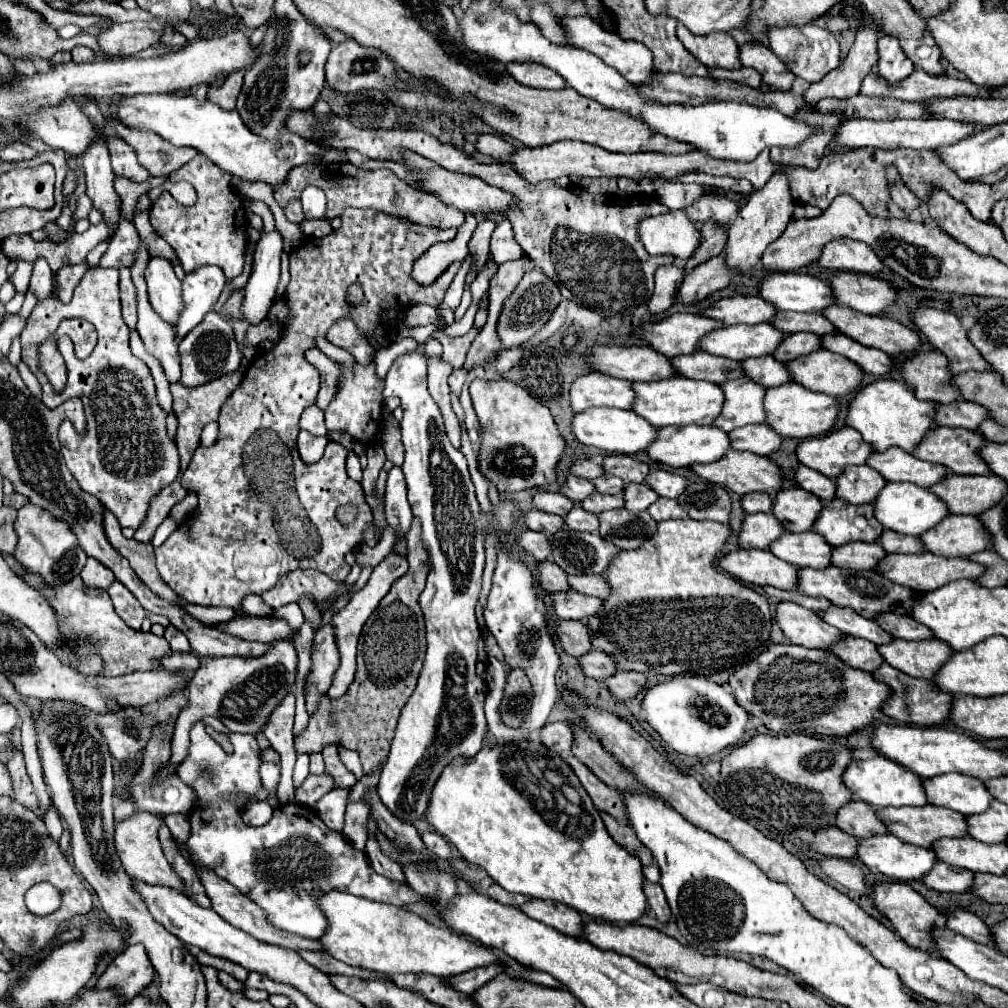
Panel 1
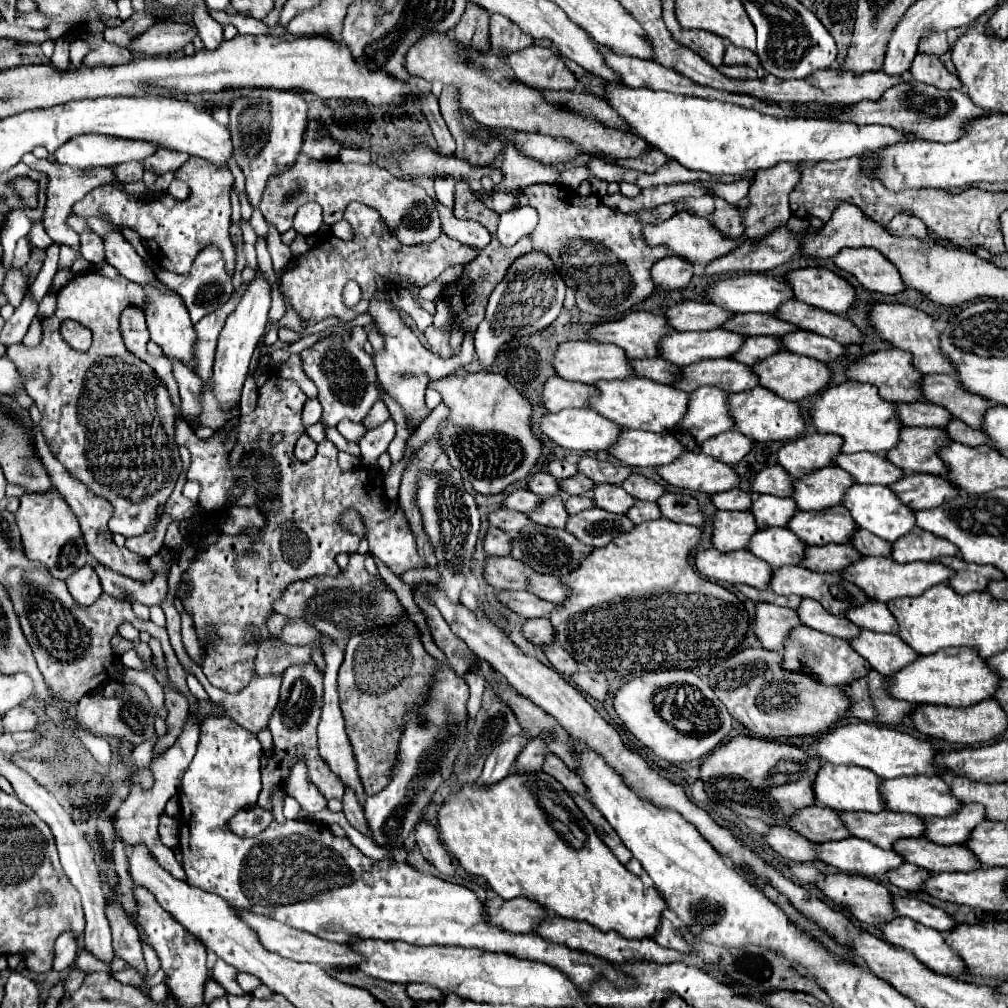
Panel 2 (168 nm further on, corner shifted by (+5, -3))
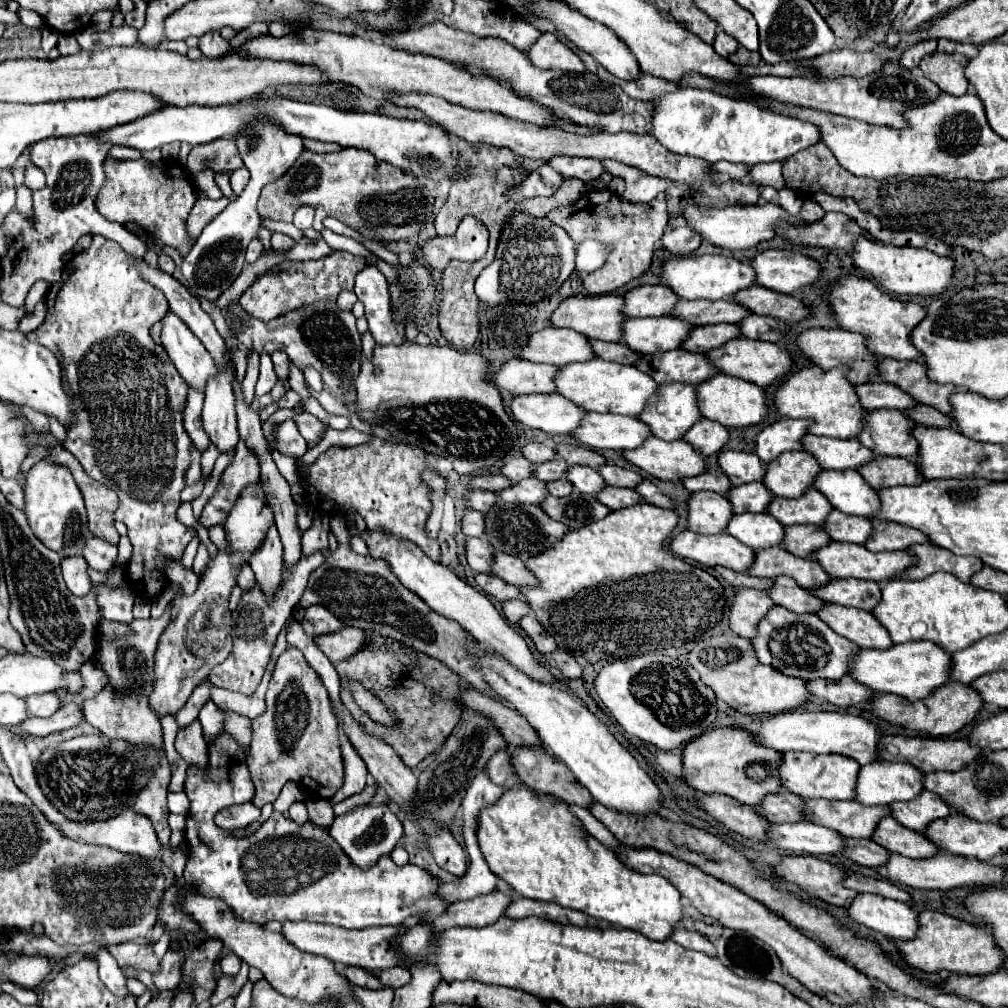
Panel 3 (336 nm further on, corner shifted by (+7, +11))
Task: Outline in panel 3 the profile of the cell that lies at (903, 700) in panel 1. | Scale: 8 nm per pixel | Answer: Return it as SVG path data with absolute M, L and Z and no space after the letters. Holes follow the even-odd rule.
M850 674L842 676L840 680L812 680L808 682L808 690L812 692L812 696L826 698L828 702L842 708L866 704L874 698L874 692L856 682Z

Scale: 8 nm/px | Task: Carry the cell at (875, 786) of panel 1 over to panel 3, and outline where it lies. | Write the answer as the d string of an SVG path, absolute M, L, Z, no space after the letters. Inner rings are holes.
M786 752L780 766L780 778L784 788L802 798L826 798L826 800L852 800L856 798L856 780L860 764L840 754L810 754L810 752Z

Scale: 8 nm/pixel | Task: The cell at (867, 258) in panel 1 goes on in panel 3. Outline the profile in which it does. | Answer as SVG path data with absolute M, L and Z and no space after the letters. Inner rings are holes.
M858 236L856 246L852 250L852 260L858 268L870 274L886 290L896 294L908 294L908 296L940 294L950 284L952 268L954 268L950 258L942 258L934 252L922 248L910 248L910 246L884 244L878 240L868 240L866 236Z

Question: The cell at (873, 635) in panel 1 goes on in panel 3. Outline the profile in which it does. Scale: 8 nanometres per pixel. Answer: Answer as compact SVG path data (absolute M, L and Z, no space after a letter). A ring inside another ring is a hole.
M788 576L774 578L774 586L768 590L778 606L784 606L796 614L818 614L824 608L824 600L818 600L810 590L796 584Z

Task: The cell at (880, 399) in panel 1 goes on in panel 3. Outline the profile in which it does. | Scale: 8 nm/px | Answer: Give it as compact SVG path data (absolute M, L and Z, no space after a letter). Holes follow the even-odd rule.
M804 368L798 372L788 374L786 382L776 390L776 406L778 412L786 418L812 418L814 426L810 426L810 434L816 436L830 436L830 438L858 438L860 432L866 426L866 414L864 406L860 404L860 398L856 396L854 384L846 378L848 368L834 368L824 372L822 368Z

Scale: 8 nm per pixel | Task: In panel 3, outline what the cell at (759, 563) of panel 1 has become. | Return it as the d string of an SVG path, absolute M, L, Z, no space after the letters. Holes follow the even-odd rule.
M682 532L678 534L672 544L672 552L680 558L700 562L704 566L726 566L734 572L748 572L748 566L752 564L754 550L746 544L740 544L734 536L728 536L726 532L706 536L696 532Z

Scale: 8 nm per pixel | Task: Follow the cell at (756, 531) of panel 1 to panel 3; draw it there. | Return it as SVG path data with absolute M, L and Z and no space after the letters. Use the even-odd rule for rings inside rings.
M694 492L688 502L688 526L698 534L720 534L732 520L732 502L716 492Z

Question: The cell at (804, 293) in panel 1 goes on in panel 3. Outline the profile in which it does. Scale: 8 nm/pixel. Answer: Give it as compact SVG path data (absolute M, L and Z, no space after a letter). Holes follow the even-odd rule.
M686 256L686 258L672 258L662 266L662 284L672 286L672 290L684 300L722 300L732 298L740 290L746 290L756 284L756 270L748 262L740 262L736 258L726 256Z

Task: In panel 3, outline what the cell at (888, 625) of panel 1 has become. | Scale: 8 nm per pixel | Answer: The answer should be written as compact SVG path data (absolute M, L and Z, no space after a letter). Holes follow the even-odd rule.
M832 578L832 584L824 588L812 590L814 596L822 598L828 604L852 606L866 612L872 612L880 604L880 586L870 580L856 580L856 578Z

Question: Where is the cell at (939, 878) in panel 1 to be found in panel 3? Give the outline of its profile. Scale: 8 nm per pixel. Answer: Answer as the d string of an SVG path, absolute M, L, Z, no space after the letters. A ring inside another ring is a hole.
M854 838L846 840L846 848L842 854L850 856L854 862L862 866L874 866L874 868L884 866L890 858L890 852L884 846L876 844L874 840L854 840Z

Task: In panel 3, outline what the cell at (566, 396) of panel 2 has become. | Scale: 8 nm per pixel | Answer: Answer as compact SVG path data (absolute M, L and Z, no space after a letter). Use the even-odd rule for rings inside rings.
M514 358L494 374L494 384L510 390L512 394L550 394L556 392L556 376L560 374L558 366L538 364L530 360Z

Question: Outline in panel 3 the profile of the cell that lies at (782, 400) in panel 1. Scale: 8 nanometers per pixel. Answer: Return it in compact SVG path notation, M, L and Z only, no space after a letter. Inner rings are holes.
M718 374L698 386L698 406L704 418L716 420L726 428L754 426L768 416L768 402L766 402L764 388L736 376L726 376L726 374Z

